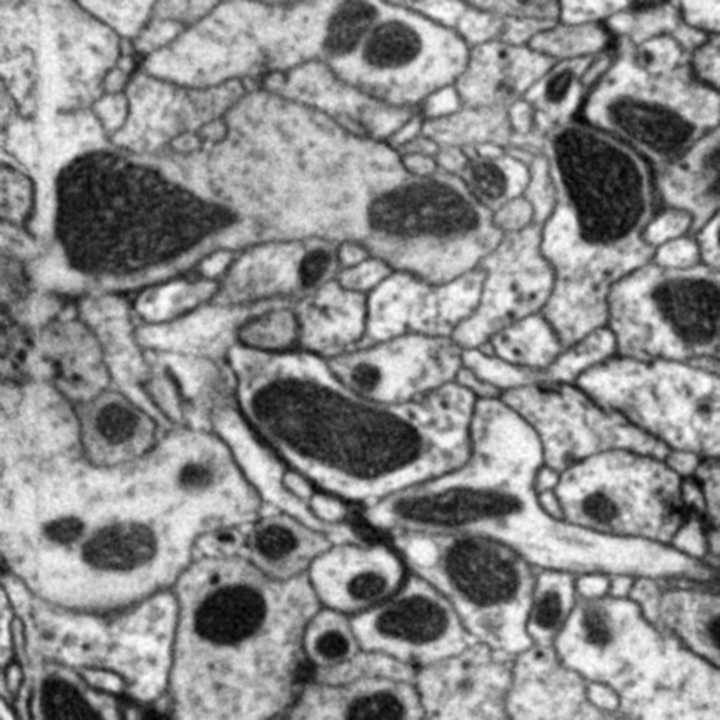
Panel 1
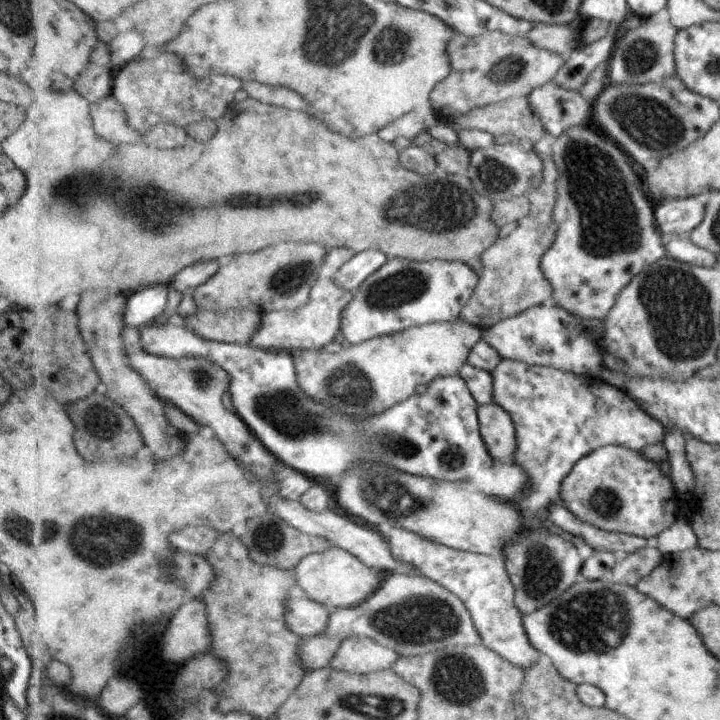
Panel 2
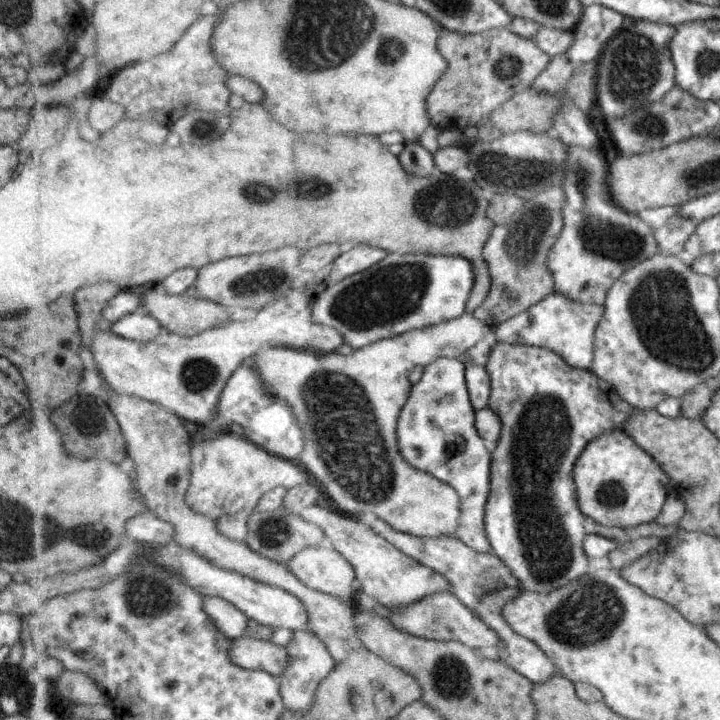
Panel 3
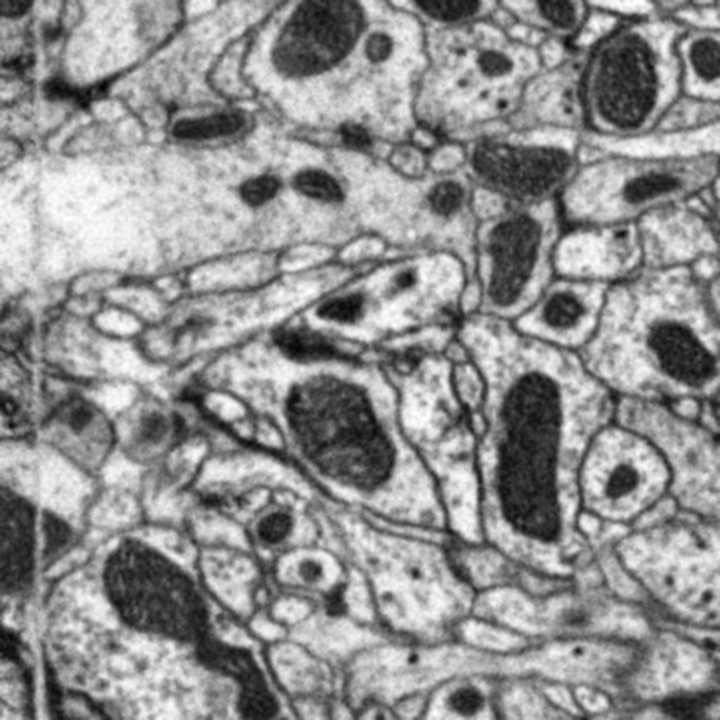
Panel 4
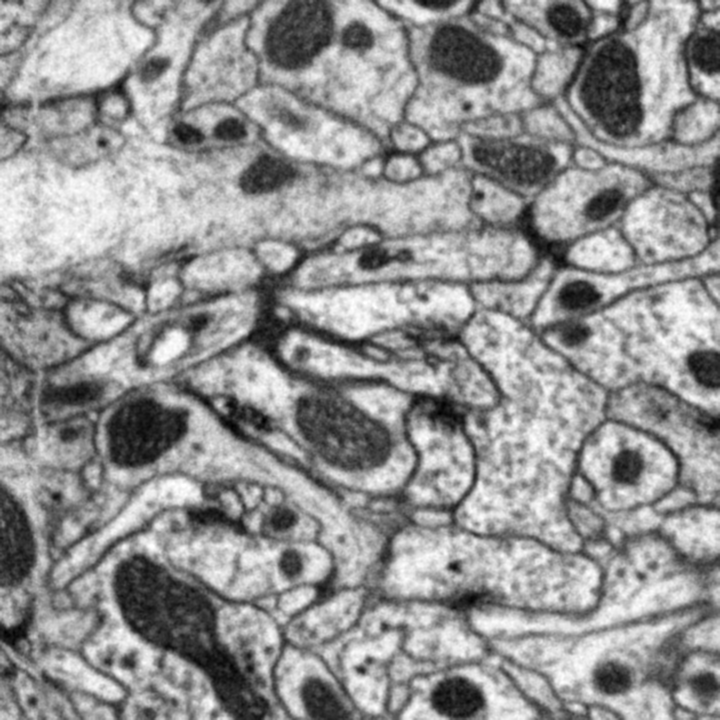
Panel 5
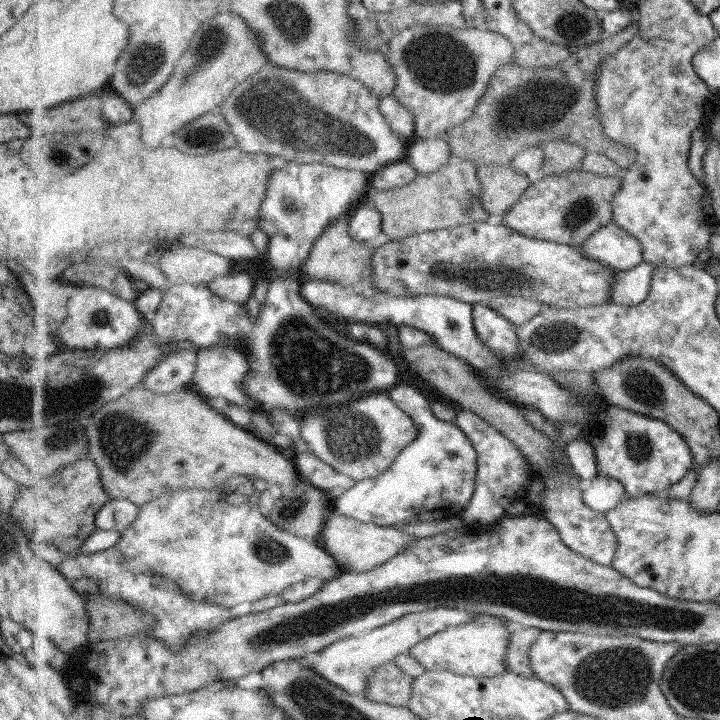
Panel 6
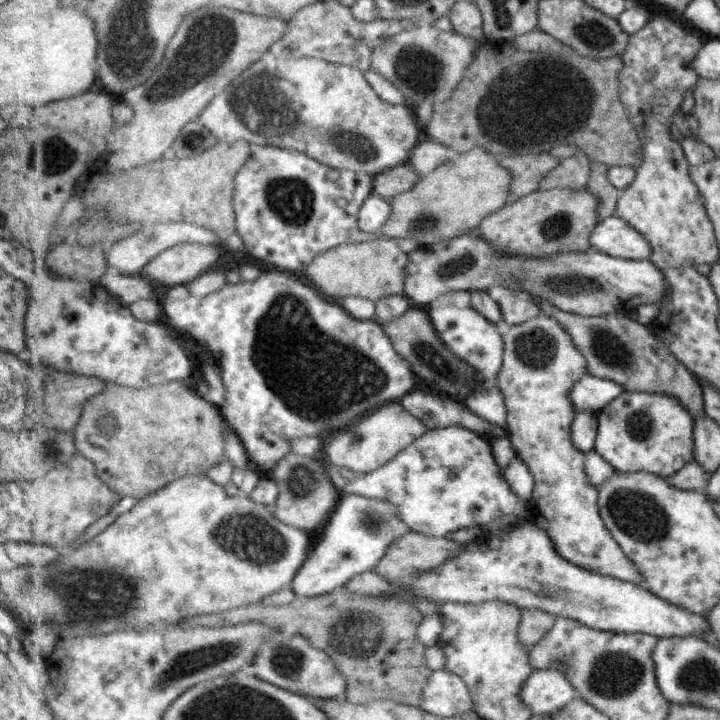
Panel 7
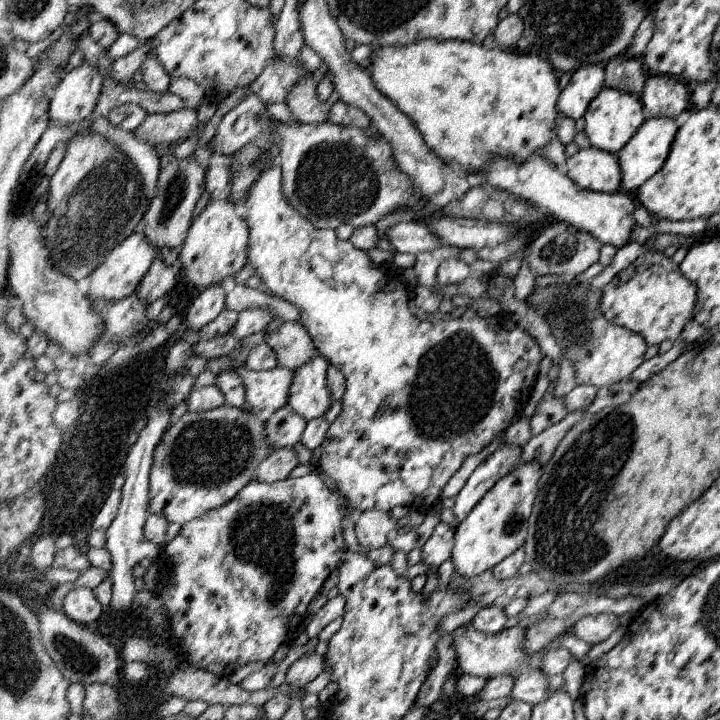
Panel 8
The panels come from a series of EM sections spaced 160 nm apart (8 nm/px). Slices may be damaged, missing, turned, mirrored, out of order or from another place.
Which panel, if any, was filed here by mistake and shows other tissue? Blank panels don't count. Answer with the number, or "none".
8

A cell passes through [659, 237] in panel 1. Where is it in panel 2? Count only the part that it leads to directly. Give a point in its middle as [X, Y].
[680, 215]

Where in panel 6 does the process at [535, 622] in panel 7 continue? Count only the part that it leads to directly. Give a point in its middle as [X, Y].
[523, 638]

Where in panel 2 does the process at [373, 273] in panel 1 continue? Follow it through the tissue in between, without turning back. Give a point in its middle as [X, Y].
[352, 276]

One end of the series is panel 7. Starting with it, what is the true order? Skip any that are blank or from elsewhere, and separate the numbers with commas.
7, 6, 5, 4, 3, 2, 1

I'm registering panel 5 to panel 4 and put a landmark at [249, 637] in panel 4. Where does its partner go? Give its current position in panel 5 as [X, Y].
[249, 637]

